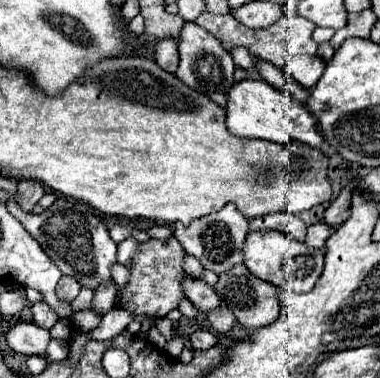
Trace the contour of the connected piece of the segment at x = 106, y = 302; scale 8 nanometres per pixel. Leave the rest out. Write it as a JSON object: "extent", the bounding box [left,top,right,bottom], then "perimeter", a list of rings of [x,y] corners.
{"extent":[91,280,117,316],"perimeter":[[[113,280],[99,284],[99,286],[95,288],[95,292],[93,292],[93,304],[91,304],[91,310],[97,312],[99,316],[107,314],[107,312],[115,306],[115,294],[117,294],[117,288],[115,288]]]}

